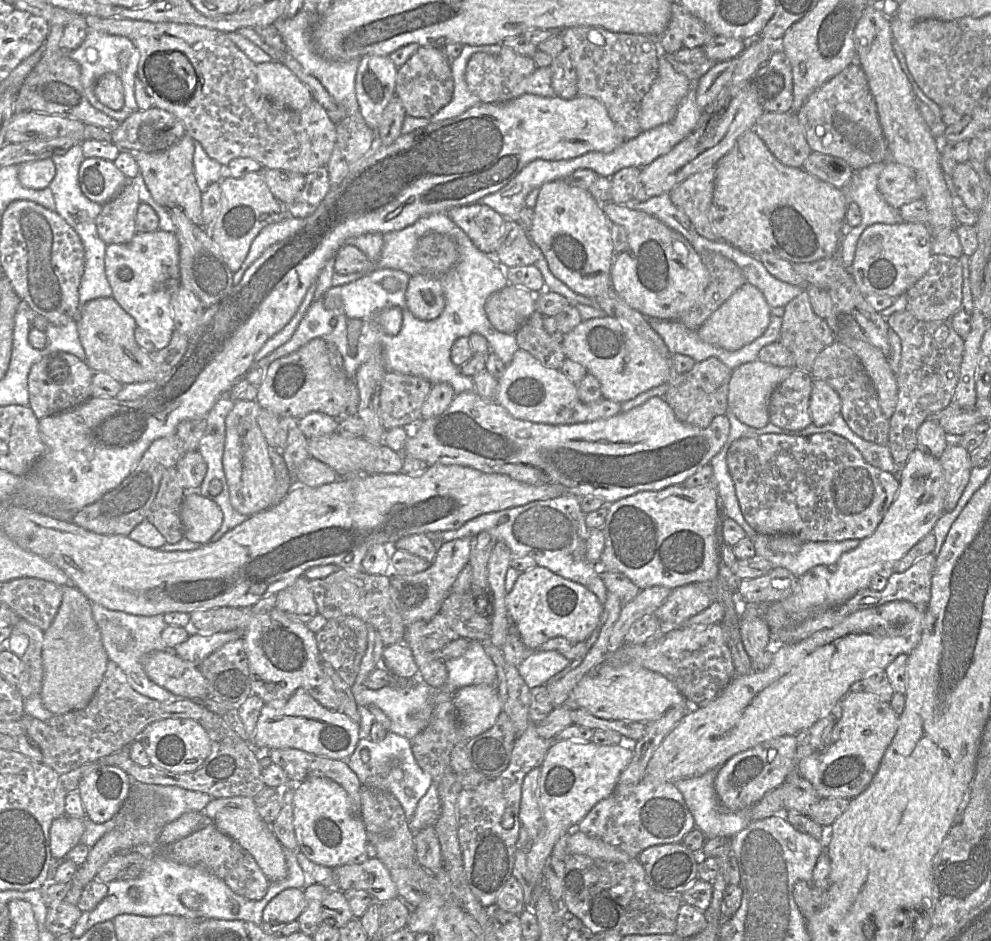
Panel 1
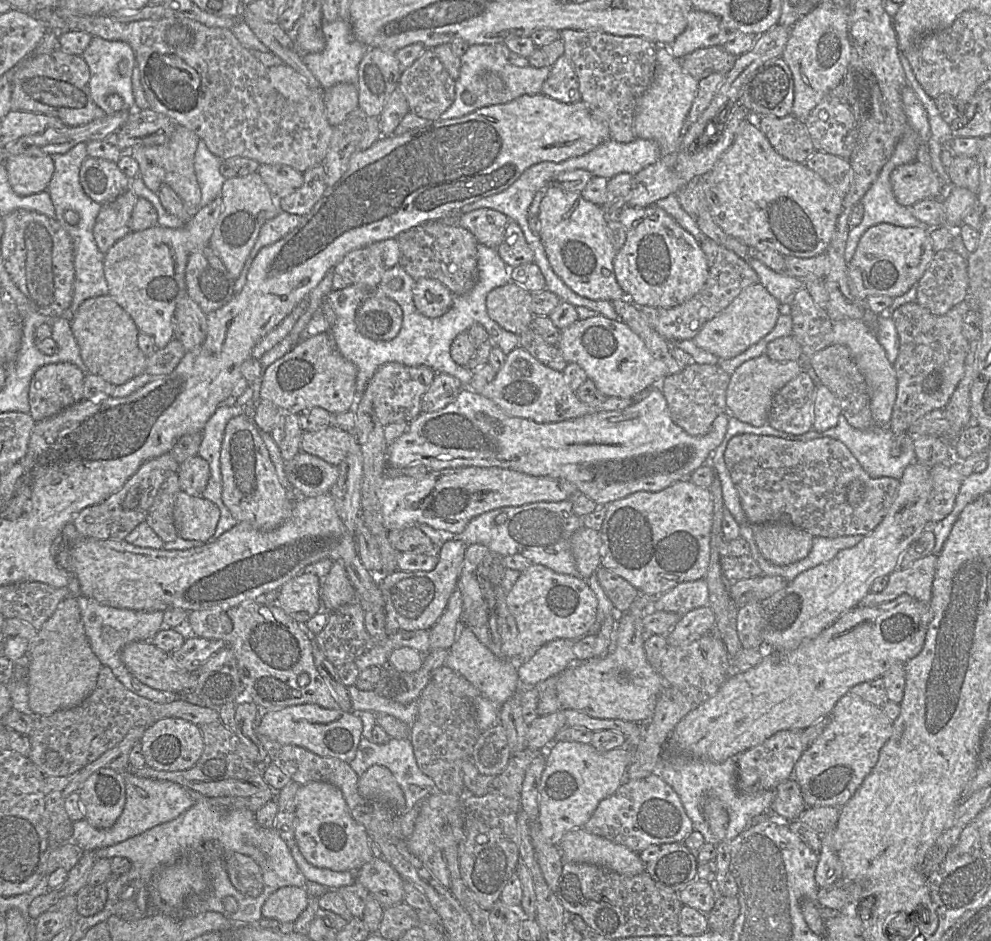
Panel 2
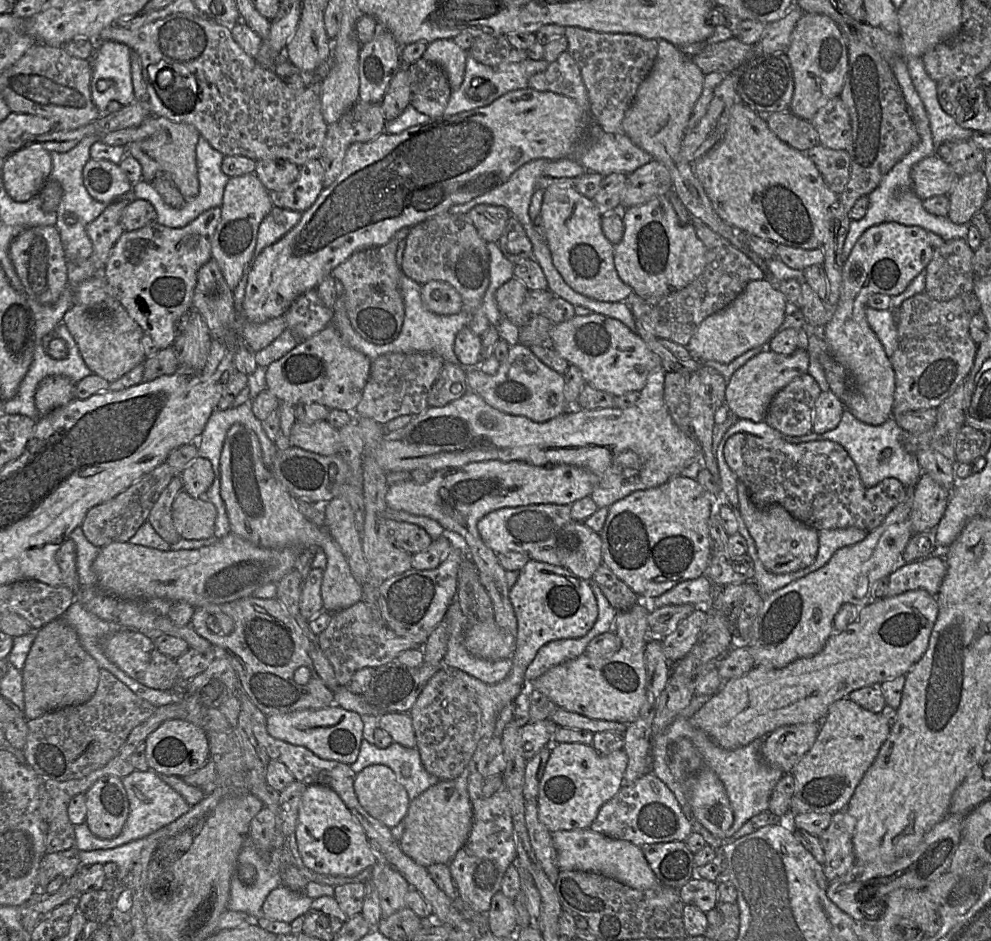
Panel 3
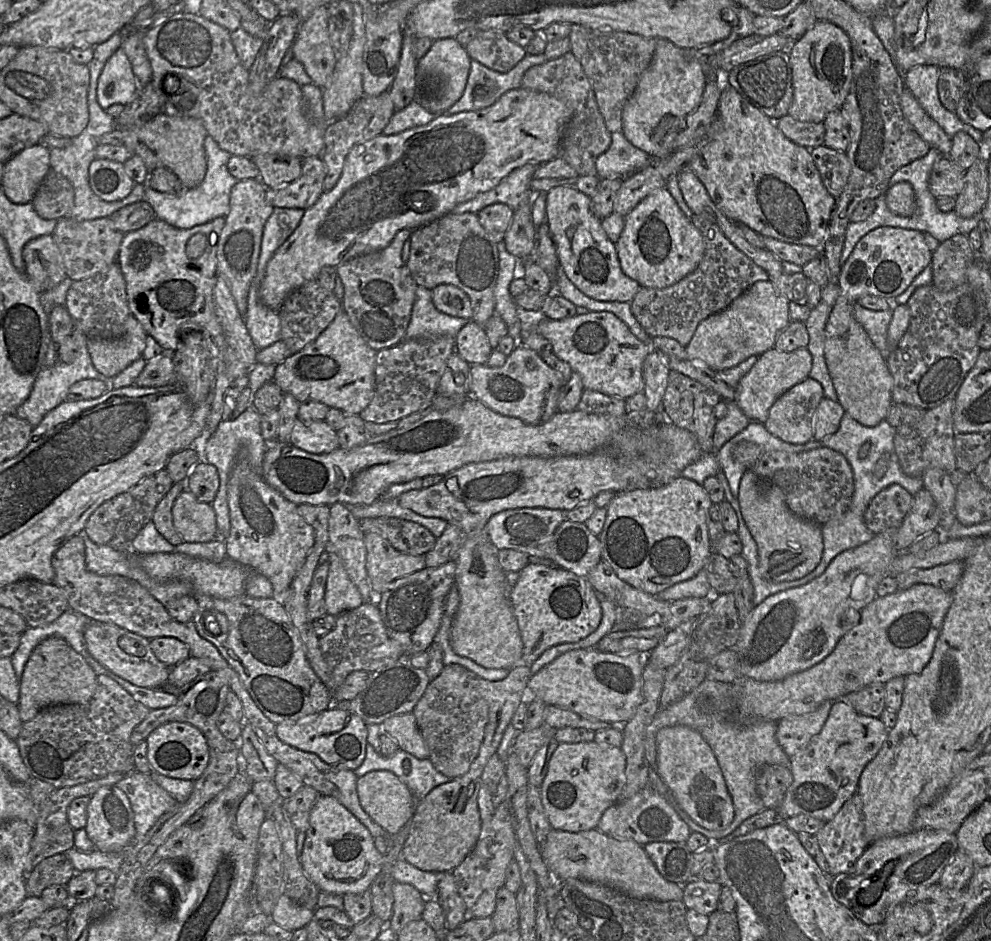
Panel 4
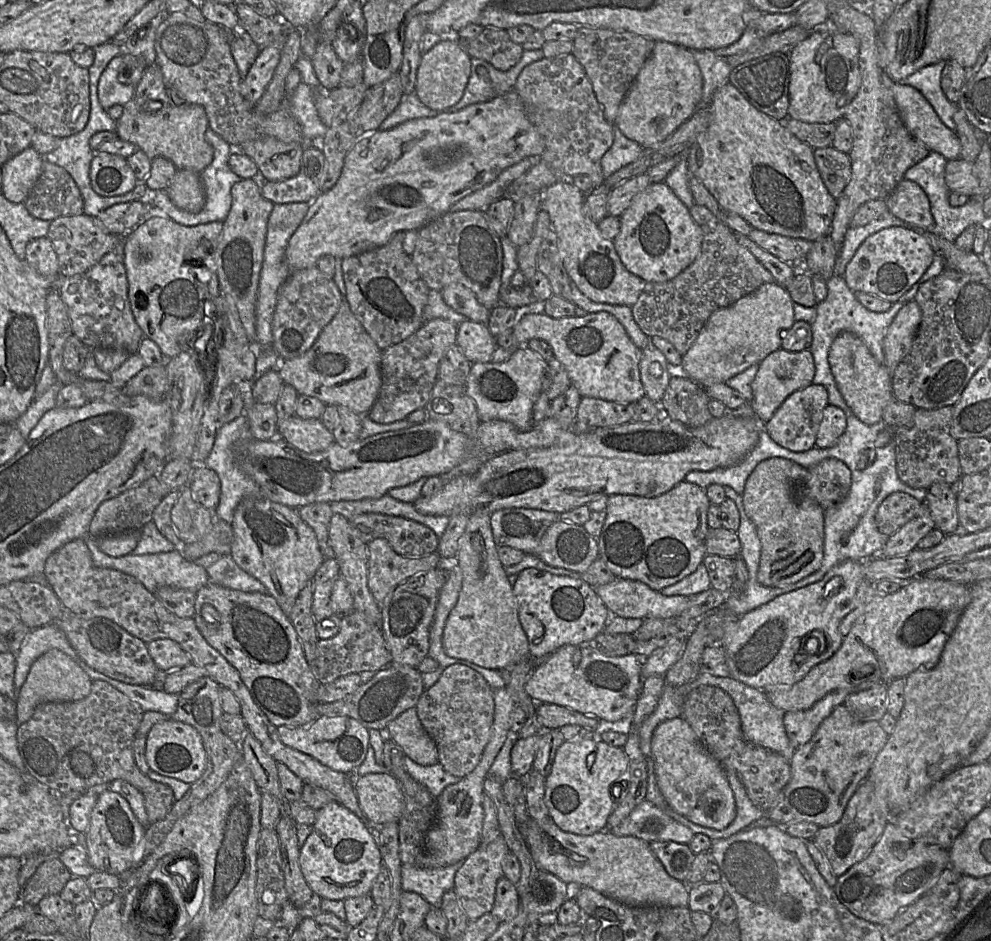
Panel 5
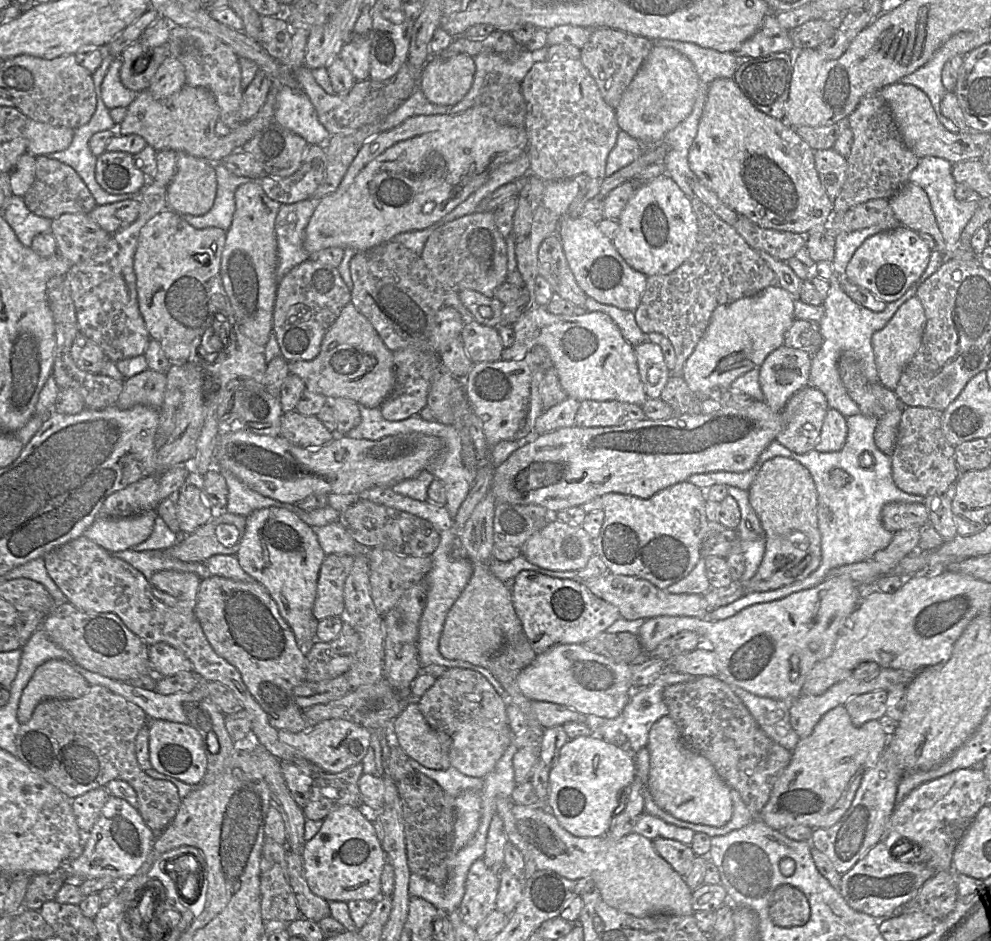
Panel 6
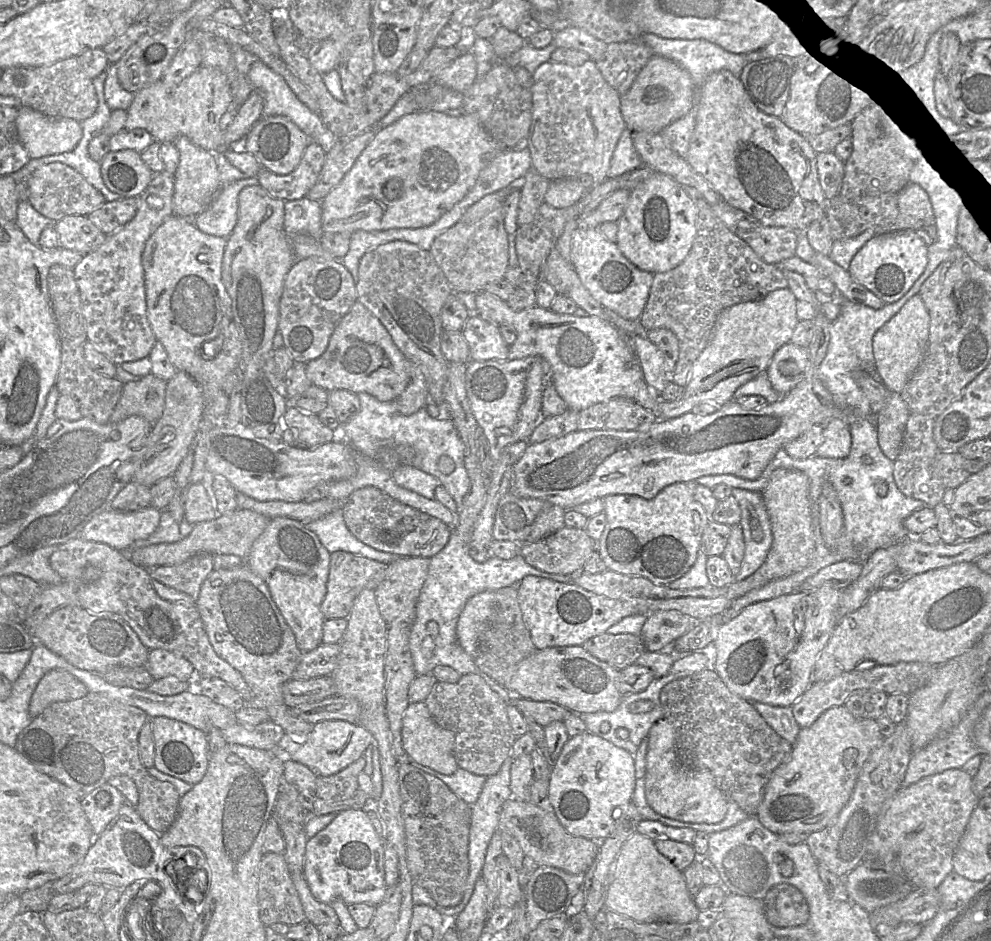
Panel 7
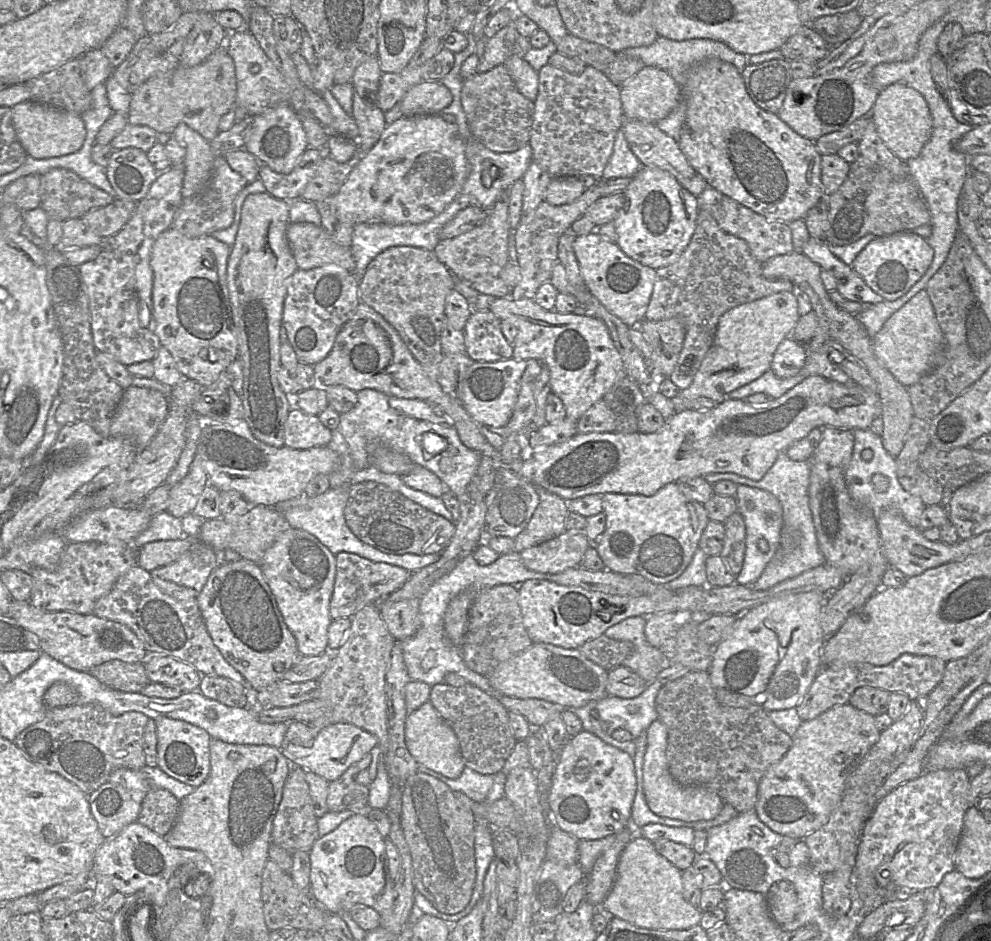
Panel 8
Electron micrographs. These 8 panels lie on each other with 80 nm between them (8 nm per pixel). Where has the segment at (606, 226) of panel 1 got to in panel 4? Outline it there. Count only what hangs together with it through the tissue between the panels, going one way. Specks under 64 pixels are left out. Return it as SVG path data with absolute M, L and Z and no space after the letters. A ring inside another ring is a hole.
M557 186L546 192L546 220L556 244L559 265L569 280L586 296L598 301L631 302L640 285L626 276L620 266L616 244L609 240L601 220L593 212L592 200L574 186Z

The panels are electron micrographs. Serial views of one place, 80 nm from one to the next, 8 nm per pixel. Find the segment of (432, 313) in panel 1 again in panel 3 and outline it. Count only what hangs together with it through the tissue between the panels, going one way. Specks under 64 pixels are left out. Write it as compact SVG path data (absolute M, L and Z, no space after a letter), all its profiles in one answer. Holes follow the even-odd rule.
M433 280L423 284L421 297L425 306L435 314L452 315L463 309L460 294L445 281Z

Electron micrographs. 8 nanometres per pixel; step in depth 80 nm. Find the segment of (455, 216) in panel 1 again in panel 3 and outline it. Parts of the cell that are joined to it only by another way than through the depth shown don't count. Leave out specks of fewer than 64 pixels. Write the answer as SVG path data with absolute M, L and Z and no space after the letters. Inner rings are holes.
M478 205L468 213L468 217L484 241L497 243L511 215L503 206Z

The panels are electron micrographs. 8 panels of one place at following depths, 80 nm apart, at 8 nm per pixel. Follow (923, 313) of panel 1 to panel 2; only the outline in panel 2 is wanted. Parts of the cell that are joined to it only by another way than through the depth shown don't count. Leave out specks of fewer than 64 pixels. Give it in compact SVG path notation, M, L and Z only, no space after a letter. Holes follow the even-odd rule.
M948 248L934 253L918 281L915 301L934 315L944 315L968 294L968 259Z

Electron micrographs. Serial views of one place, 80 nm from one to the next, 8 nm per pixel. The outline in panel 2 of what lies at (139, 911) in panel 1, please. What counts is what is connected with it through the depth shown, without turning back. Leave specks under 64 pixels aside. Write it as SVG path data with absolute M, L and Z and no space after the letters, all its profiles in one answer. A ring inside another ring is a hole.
M241 797L204 798L195 802L190 809L172 821L158 825L113 846L88 852L94 852L96 858L122 857L128 859L131 869L118 877L122 884L129 880L139 879L149 886L154 874L160 868L179 860L195 863L204 869L209 889L205 896L192 896L187 900L186 914L212 911L221 913L235 925L257 924L262 918L262 906L273 892L285 886L304 888L307 879L297 866L286 842L277 831L274 828L264 828L257 823L255 813L247 808L247 800L248 798ZM223 851L241 853L252 858L259 865L264 888L258 897L245 896L234 888L225 869ZM227 897L233 897L238 904L238 909L234 914L224 906L223 899Z

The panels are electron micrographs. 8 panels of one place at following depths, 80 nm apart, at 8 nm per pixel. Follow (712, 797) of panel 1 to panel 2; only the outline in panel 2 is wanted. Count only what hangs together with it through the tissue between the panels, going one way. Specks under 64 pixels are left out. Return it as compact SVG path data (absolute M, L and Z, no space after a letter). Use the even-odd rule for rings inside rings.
M674 750L663 751L663 758L658 764L657 773L679 795L684 809L693 822L693 828L699 831L706 842L718 845L720 839L715 836L703 814L703 804L709 797L719 798L729 814L729 825L726 831L725 841L731 841L744 831L751 820L764 812L770 811L770 805L775 798L775 790L760 790L745 793L739 790L737 785L737 759L729 757L727 760L716 763L701 760L690 756L678 755Z

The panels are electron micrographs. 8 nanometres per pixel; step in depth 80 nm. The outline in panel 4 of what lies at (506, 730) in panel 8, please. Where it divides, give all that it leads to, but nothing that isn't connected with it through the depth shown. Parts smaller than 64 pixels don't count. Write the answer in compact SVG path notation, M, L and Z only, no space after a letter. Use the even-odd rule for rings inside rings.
M458 664L445 665L440 674L430 681L412 713L429 750L428 759L434 768L450 779L467 773L478 756L489 716L488 704L478 691L478 675Z

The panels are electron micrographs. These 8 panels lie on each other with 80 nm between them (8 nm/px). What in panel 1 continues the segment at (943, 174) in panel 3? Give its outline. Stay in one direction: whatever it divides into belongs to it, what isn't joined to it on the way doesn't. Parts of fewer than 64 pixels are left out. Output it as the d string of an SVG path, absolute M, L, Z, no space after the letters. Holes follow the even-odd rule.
M887 160L878 179L878 189L885 201L895 208L922 198L922 188L915 172L902 164Z

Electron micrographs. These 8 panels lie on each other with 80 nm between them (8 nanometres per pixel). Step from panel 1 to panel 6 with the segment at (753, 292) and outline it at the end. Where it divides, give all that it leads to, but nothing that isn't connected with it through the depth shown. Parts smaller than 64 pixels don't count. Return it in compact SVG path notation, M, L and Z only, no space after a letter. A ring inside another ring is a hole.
M780 285L718 306L711 315L704 335L684 364L684 380L702 398L729 389L736 378L760 367L772 351L784 344L786 333L794 320L794 297Z

